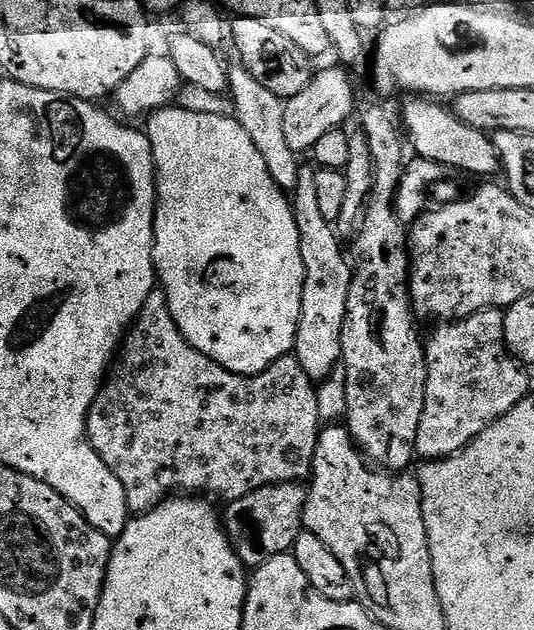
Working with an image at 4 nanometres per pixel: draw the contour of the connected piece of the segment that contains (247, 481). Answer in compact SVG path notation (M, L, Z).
M157 287L142 303L142 311L138 311L135 321L127 330L126 336L118 350L118 356L111 362L105 376L104 384L100 387L100 393L94 399L94 403L88 412L88 442L98 451L102 463L118 475L118 483L122 483L122 491L126 491L128 508L133 514L147 513L156 505L161 505L169 497L176 494L207 495L209 498L225 497L225 502L231 503L250 495L250 491L258 491L267 485L277 485L287 481L303 482L311 474L312 460L316 444L320 438L322 420L320 421L320 397L316 394L317 386L302 371L302 363L298 363L295 355L289 355L278 359L264 373L256 373L253 377L243 377L237 373L226 371L214 359L202 355L182 335L178 323L174 323L174 315L170 315L170 307L163 289Z

